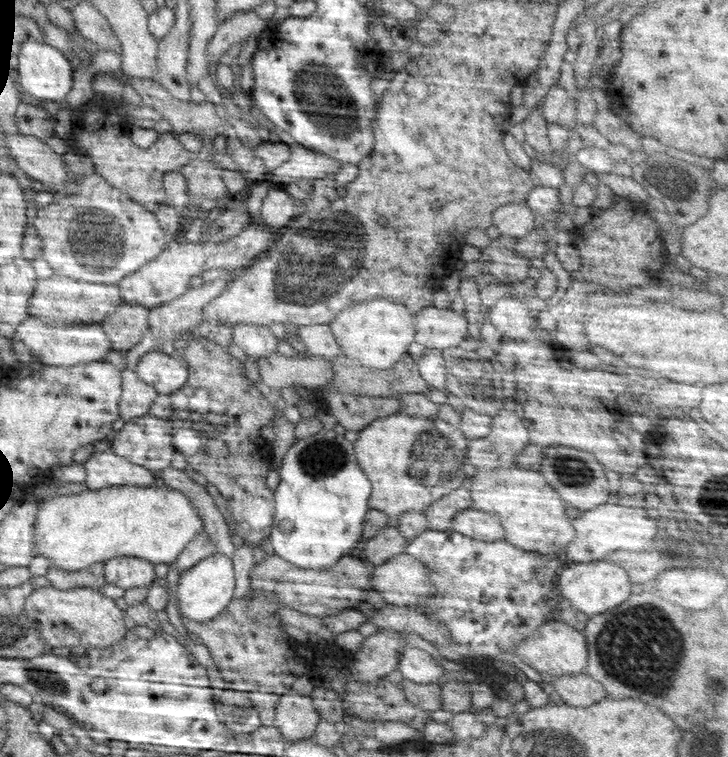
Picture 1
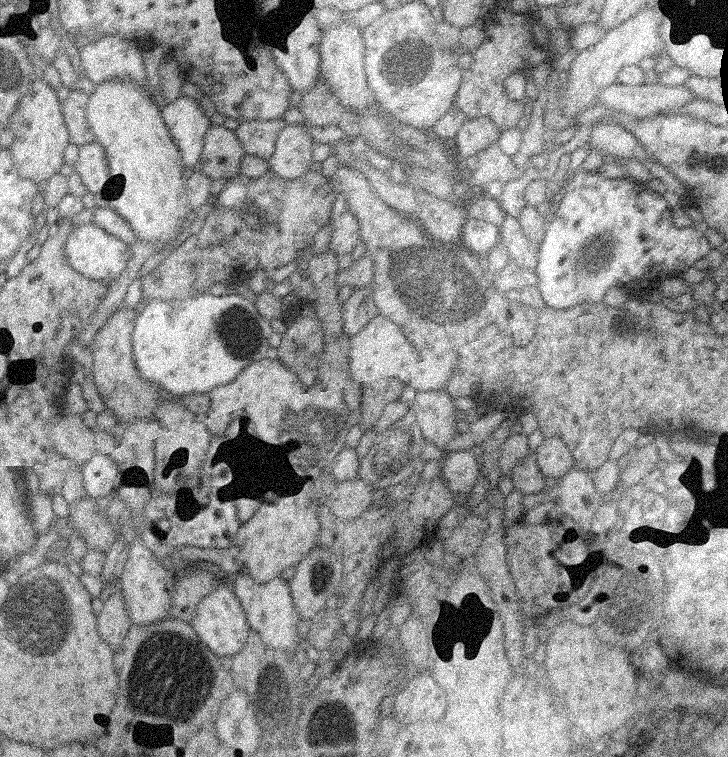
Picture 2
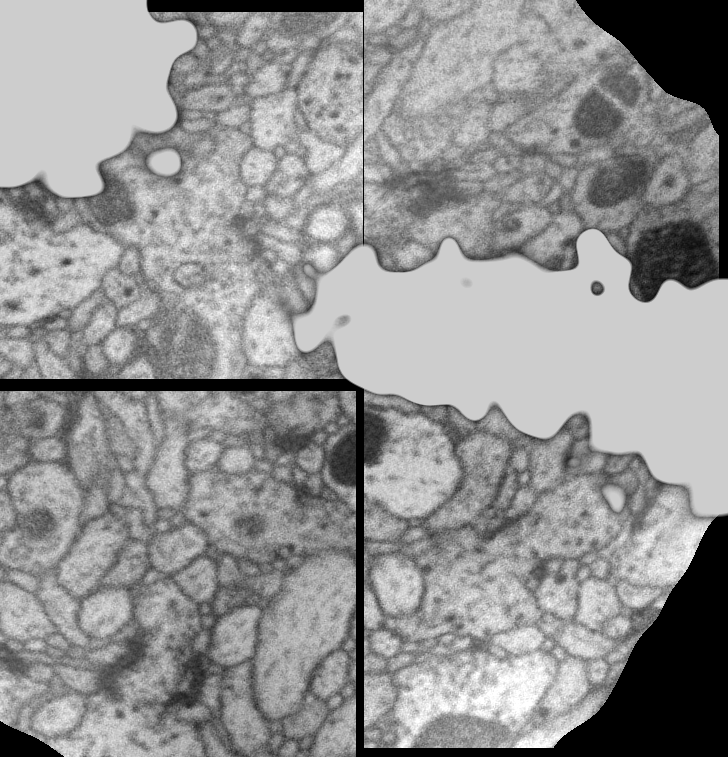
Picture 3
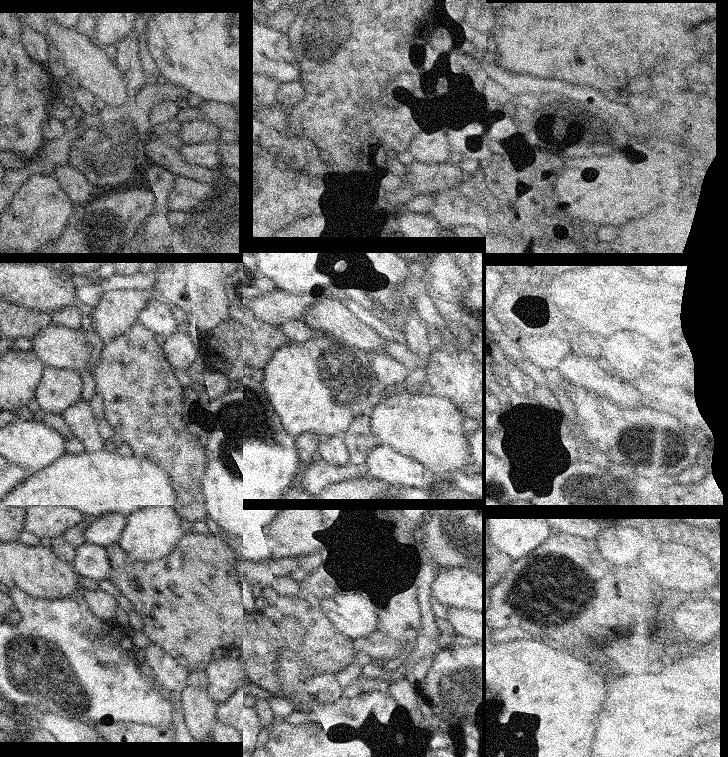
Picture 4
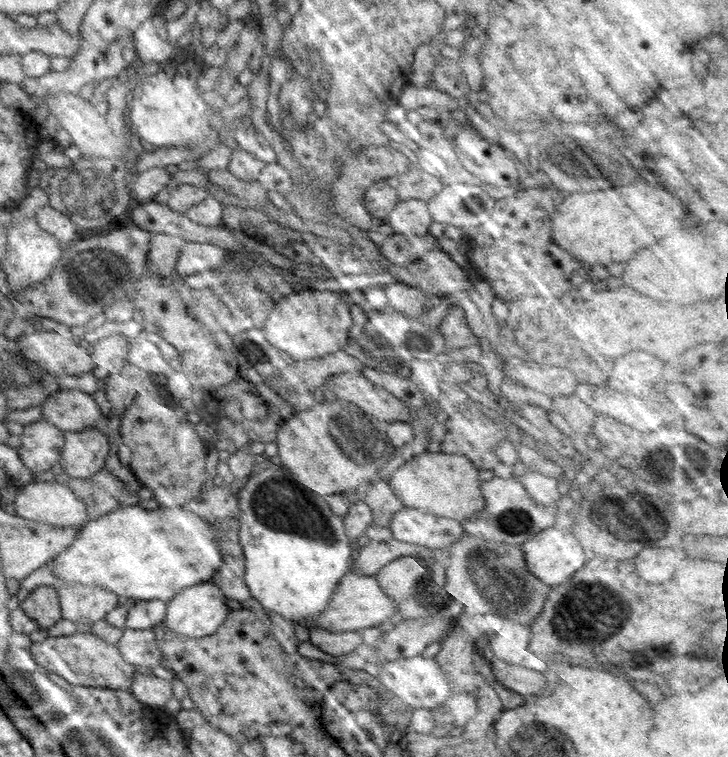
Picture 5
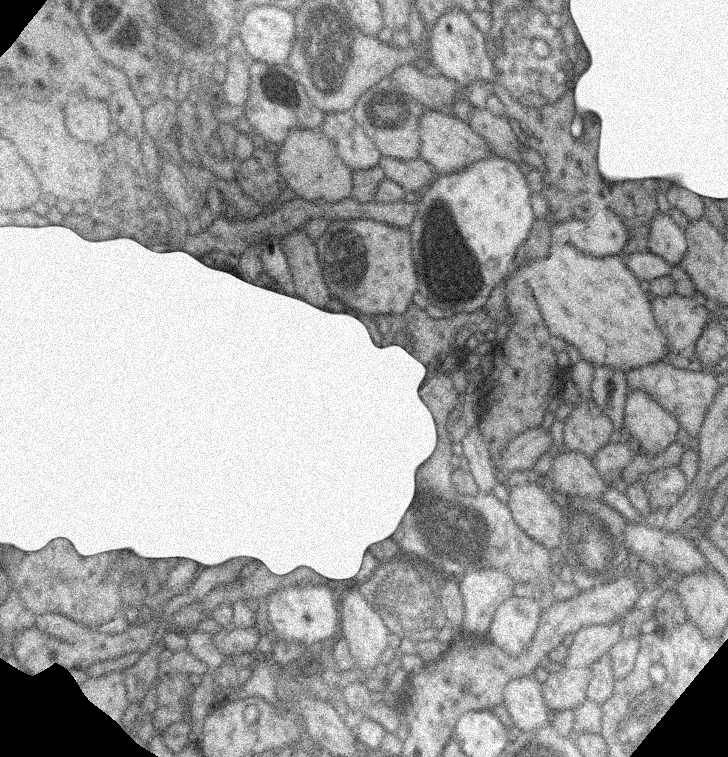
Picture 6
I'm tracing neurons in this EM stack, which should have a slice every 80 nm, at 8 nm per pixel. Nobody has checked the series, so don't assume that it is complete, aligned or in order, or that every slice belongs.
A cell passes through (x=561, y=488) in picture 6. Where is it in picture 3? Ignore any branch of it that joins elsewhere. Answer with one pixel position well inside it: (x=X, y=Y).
(x=171, y=551)

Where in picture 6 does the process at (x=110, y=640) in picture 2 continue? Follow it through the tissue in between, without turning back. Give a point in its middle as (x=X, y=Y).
(x=396, y=15)

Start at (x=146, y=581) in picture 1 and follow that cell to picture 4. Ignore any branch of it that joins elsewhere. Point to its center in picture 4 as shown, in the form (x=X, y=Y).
(x=44, y=519)

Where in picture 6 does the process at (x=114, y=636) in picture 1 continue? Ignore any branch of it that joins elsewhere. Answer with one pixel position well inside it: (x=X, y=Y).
(x=717, y=272)

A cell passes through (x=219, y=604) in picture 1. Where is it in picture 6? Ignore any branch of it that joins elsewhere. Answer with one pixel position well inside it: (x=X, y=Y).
(x=597, y=229)

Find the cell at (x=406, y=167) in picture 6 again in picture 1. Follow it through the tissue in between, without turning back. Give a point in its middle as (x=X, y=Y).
(x=390, y=542)

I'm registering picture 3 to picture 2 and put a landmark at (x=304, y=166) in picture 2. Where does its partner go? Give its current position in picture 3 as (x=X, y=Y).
(x=184, y=526)

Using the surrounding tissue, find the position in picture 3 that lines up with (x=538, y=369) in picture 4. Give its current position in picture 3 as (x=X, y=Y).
(x=480, y=154)

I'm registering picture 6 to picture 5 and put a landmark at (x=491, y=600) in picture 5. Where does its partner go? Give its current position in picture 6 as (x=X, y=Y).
(x=348, y=42)

